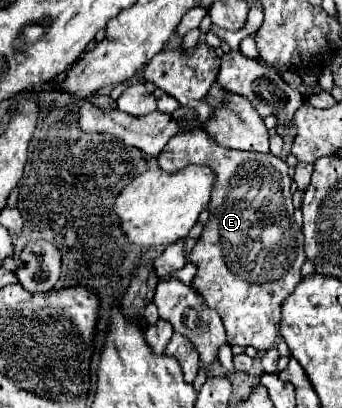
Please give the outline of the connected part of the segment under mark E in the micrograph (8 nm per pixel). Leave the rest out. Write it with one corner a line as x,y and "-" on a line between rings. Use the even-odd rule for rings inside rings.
201,128
173,136
157,160
165,172
177,172
187,164
205,164
217,172
217,182
213,186
209,202
211,220
205,224
201,238
189,254
189,260
197,264
197,276
193,278
191,286
205,298
205,304
209,308
215,308
219,312
227,330
227,344
253,346
259,354
265,352
275,342
275,328
281,318
281,302
301,282
301,266
305,262
303,232
293,220
293,204
289,192
291,178
287,174
285,160
277,156
265,156
261,152
239,152
223,148
215,144
215,140
211,140
211,136
207,136
207,132

